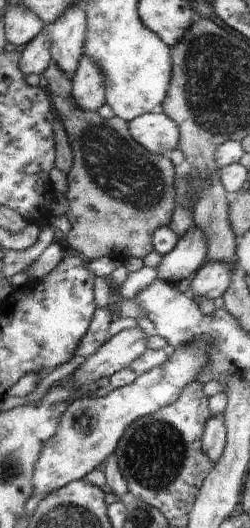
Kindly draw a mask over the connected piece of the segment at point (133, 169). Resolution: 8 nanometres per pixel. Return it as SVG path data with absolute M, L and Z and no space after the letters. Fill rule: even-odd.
M51 63L43 76L48 81L47 91L51 95L56 113L64 122L69 135L72 152L73 164L67 175L66 193L69 234L65 236L69 247L90 260L103 256L121 262L128 258L142 259L153 250L150 238L155 229L164 226L164 212L174 209L174 166L160 154L150 153L135 143L123 119L114 116L112 119L103 120L95 112L76 108L71 95L69 75L57 63Z

